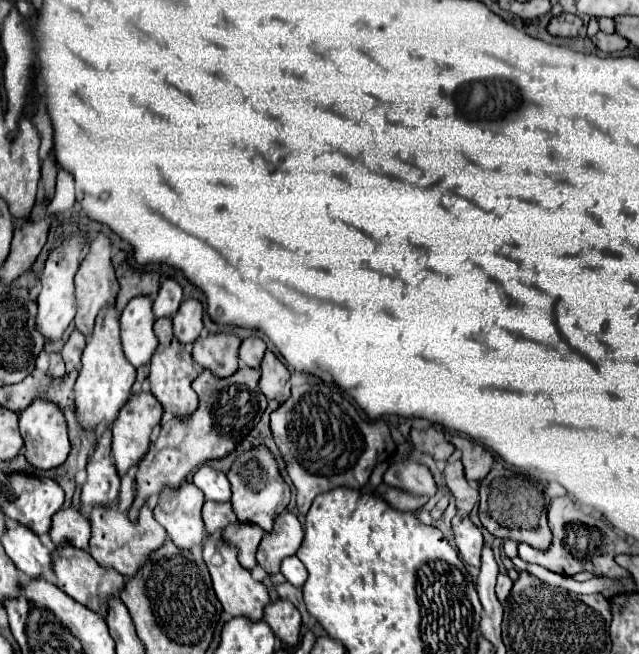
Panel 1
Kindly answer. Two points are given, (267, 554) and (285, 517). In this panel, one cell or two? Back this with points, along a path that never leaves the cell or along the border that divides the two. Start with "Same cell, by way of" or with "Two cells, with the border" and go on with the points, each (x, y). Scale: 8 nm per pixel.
Same cell, by way of (287, 550), (293, 526)

